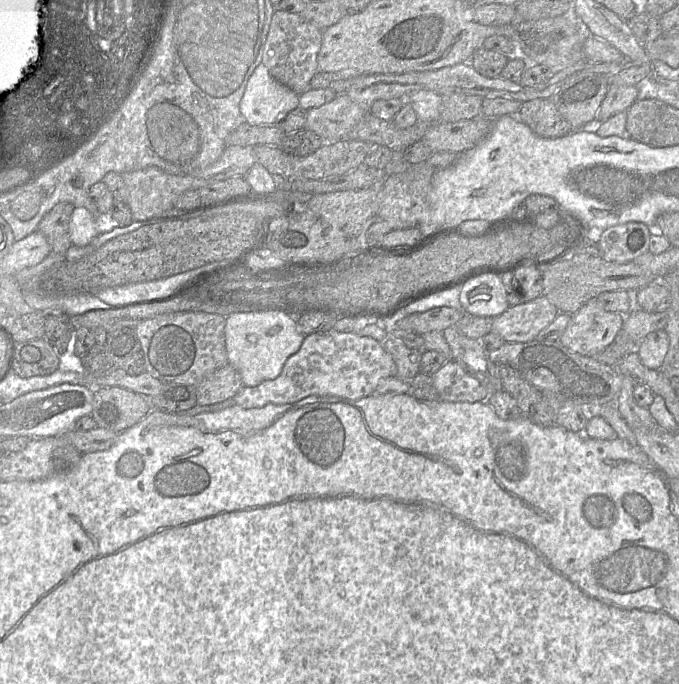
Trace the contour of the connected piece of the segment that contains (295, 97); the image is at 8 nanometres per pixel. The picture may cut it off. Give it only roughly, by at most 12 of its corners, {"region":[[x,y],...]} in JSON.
{"region":[[261,62],[240,111],[249,125],[280,124],[299,95]]}

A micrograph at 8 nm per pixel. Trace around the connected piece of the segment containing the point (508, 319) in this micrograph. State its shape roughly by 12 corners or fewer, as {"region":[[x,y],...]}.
{"region":[[543,295],[494,317],[492,332],[528,342],[559,314]]}

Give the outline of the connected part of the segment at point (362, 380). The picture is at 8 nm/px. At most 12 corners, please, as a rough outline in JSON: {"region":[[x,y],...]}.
{"region":[[306,335],[278,377],[245,386],[244,408],[312,395],[357,400],[395,374],[382,342]]}

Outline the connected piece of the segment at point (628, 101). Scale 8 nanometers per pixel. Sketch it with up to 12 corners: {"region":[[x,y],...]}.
{"region":[[610,84],[593,122],[579,130],[595,133],[601,123],[626,112],[636,86]]}

